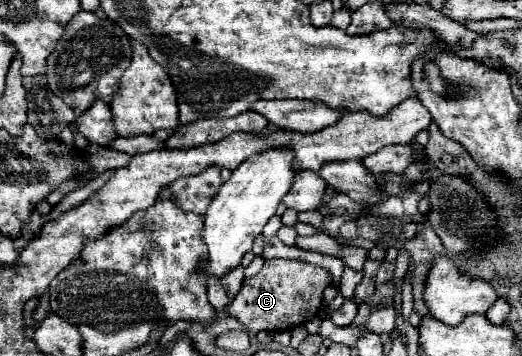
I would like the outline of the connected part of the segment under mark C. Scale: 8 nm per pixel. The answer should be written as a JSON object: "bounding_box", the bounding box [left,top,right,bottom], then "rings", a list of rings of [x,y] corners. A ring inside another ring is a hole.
{"bounding_box":[226,260,326,332],"rings":[[[268,260],[264,262],[262,270],[252,276],[252,278],[244,278],[240,292],[234,296],[234,300],[226,306],[226,312],[236,318],[240,324],[244,324],[250,332],[260,332],[260,330],[268,330],[268,332],[280,332],[280,330],[292,330],[296,326],[302,326],[306,322],[310,322],[312,318],[318,316],[318,310],[322,308],[322,294],[326,290],[326,270],[302,260]]]}

